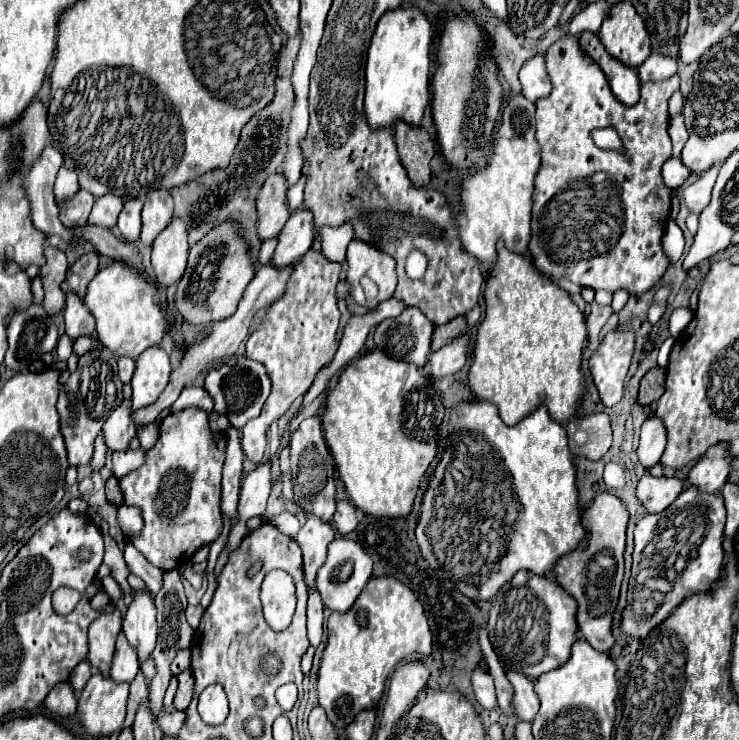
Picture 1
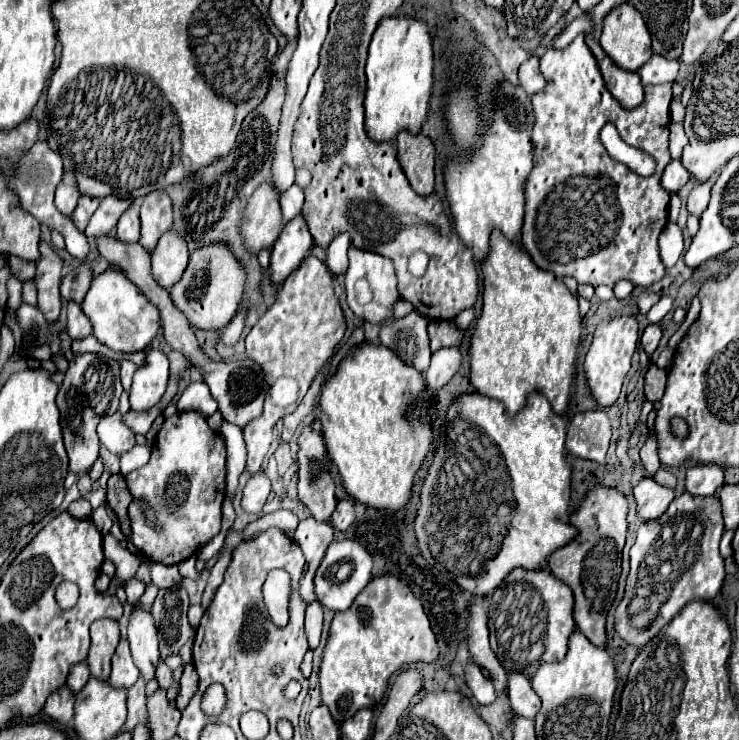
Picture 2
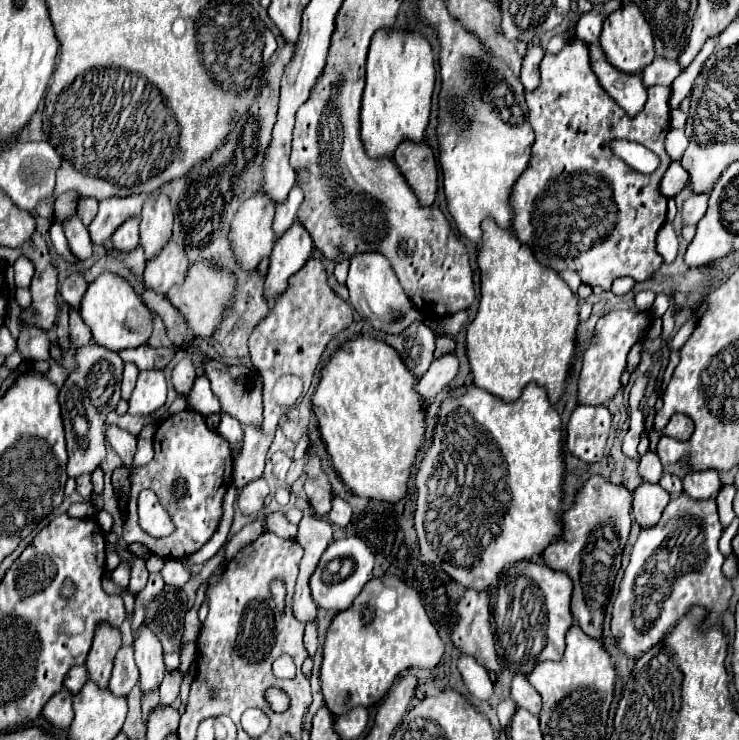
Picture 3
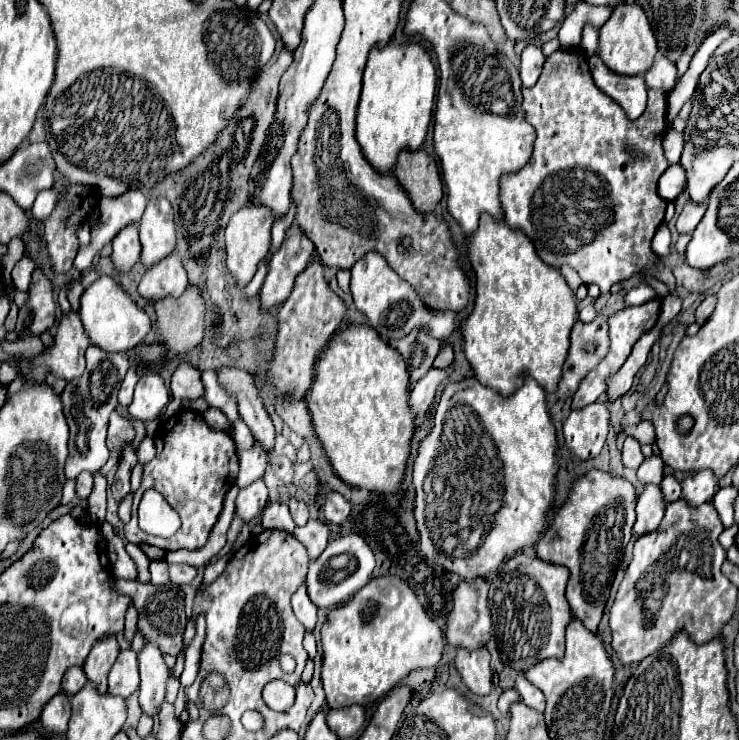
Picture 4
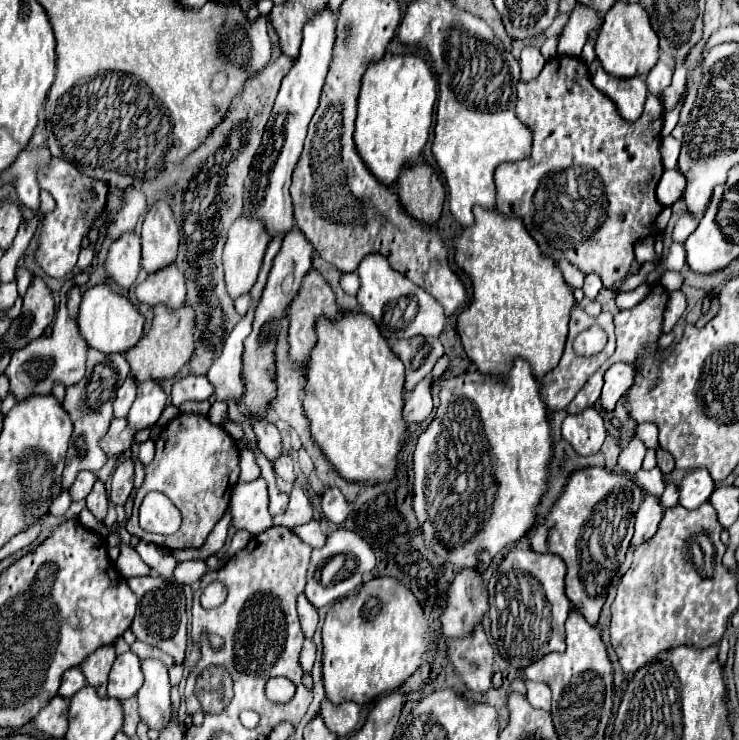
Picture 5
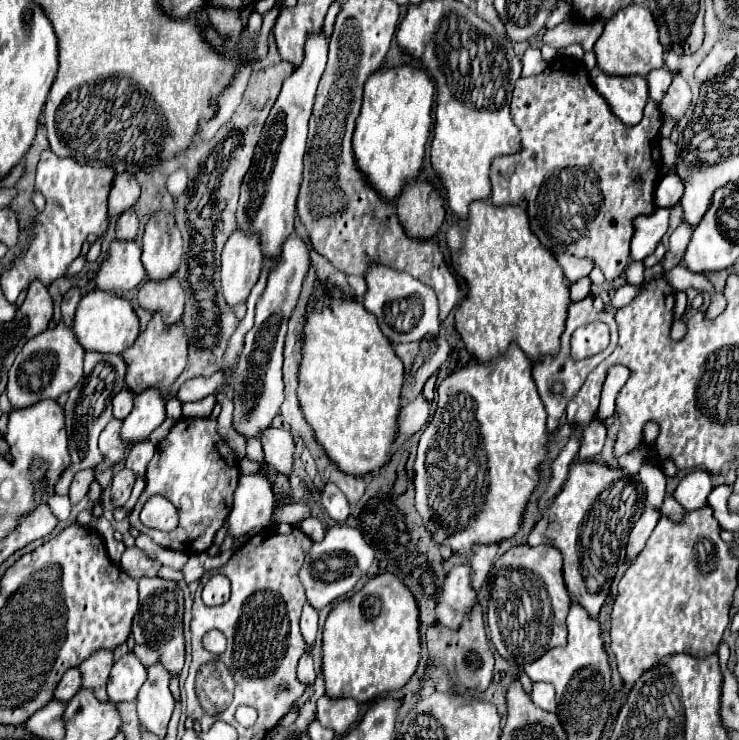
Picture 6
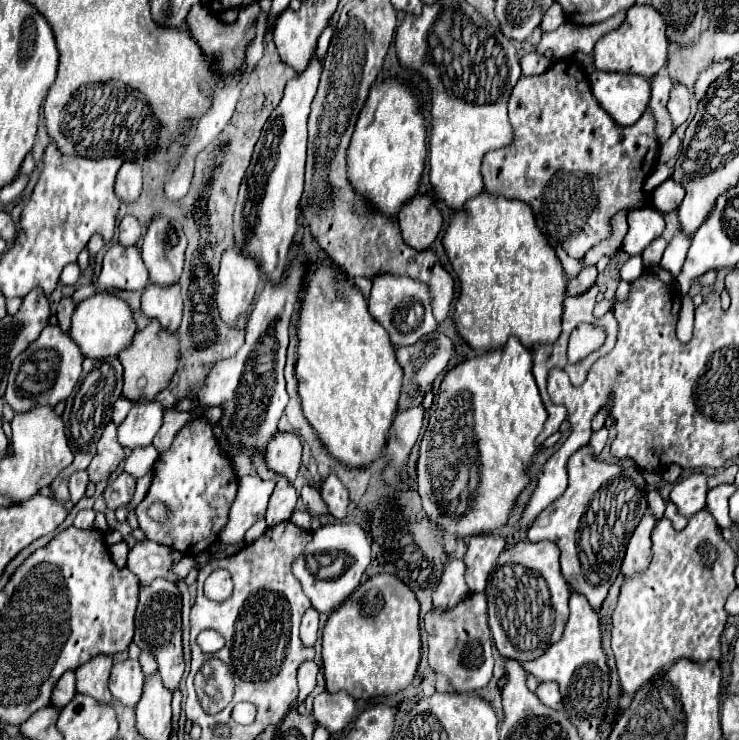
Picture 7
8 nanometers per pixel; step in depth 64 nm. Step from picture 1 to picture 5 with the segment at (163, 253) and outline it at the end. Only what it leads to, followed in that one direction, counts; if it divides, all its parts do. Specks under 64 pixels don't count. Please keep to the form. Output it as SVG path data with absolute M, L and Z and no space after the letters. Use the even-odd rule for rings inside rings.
M172 264L156 276L148 276L140 286L136 286L136 298L148 306L164 304L168 310L176 312L184 304L186 280L184 274Z

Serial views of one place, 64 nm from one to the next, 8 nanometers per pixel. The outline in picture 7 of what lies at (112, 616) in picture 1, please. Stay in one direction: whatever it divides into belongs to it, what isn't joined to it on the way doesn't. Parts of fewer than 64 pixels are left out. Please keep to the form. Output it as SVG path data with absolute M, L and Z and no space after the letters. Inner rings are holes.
M96 656L94 660L86 662L76 670L76 690L80 694L92 696L98 704L110 704L112 694L108 690L108 676L112 670L110 656Z

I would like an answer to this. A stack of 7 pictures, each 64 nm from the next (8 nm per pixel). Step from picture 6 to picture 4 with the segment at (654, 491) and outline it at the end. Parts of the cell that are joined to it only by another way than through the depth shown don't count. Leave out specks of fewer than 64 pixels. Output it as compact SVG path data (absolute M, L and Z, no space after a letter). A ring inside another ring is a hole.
M652 456L652 458L646 458L644 464L638 468L638 480L646 486L646 484L654 484L654 486L660 486L664 478L664 462L662 458L658 456Z

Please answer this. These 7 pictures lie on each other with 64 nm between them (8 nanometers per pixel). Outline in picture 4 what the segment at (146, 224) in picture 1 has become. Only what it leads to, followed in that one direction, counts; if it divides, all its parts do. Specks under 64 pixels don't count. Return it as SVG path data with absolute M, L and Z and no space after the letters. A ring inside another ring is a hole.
M150 198L146 212L140 220L140 242L144 268L150 268L170 256L176 248L174 212L166 198Z

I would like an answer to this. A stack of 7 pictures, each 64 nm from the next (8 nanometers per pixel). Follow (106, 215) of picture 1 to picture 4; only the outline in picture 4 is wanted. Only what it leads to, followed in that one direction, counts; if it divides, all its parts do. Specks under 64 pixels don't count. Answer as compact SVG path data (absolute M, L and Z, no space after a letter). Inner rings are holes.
M132 188L126 194L102 198L100 200L100 224L91 229L91 240L88 248L82 248L74 260L74 268L80 272L92 266L92 258L108 244L122 228L138 224L146 208L146 196L142 190Z

